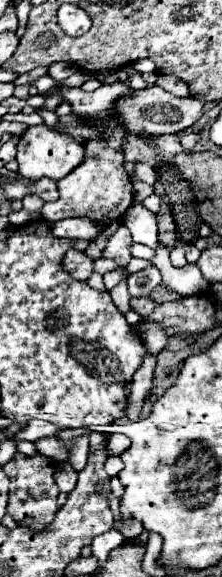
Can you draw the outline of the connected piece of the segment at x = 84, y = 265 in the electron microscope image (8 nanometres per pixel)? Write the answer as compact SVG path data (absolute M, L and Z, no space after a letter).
M69 250L63 260L63 268L69 270L69 274L77 280L89 280L89 276L93 274L93 258L89 258L85 252Z

